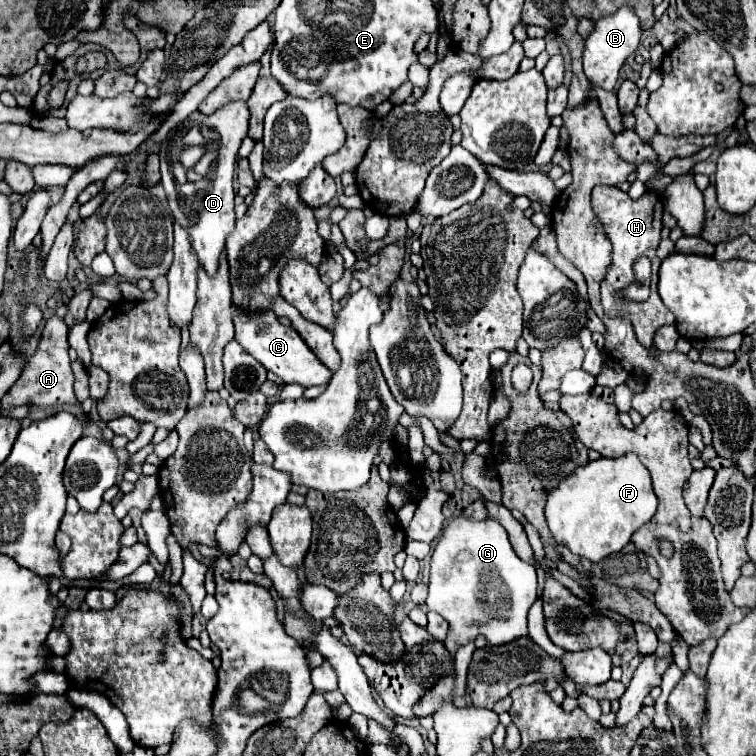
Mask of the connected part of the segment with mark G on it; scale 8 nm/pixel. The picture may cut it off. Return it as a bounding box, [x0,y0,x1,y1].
[426,514,536,662]

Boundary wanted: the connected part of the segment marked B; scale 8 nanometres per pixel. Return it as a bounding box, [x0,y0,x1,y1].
[582,6,642,90]

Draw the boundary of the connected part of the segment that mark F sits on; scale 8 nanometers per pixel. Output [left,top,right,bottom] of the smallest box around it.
[546,452,656,562]

